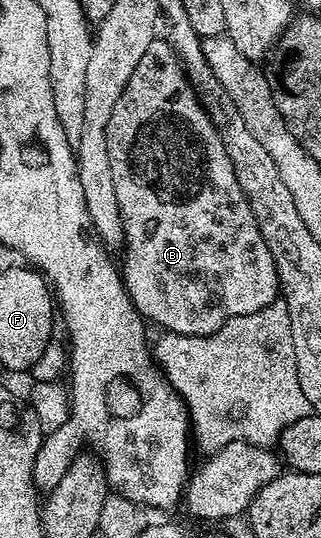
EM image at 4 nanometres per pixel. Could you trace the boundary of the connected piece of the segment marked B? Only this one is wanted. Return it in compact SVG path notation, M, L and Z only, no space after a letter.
M158 38L147 46L147 54L139 58L139 66L135 66L135 74L127 82L123 94L119 94L119 102L111 110L111 122L107 122L107 158L111 160L111 178L115 181L115 198L119 198L119 210L123 218L125 231L125 268L123 264L123 279L129 297L137 307L138 312L146 321L158 324L165 332L179 335L207 336L218 331L228 319L235 315L247 315L260 308L267 307L279 296L279 273L273 260L271 250L263 238L257 225L255 214L235 178L235 170L231 166L231 158L227 158L227 150L221 141L221 135L213 127L201 101L197 98L185 69L180 60L173 55L173 48L168 40Z

